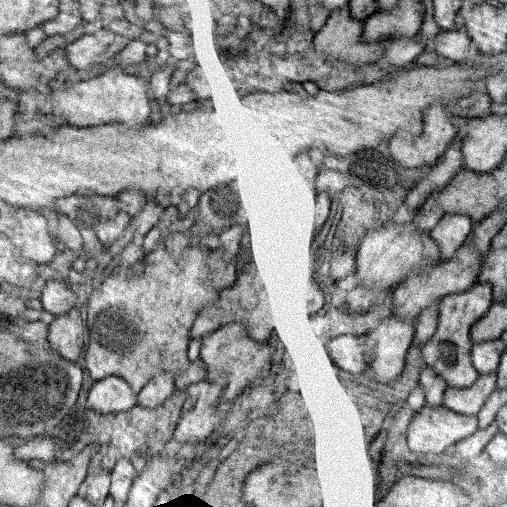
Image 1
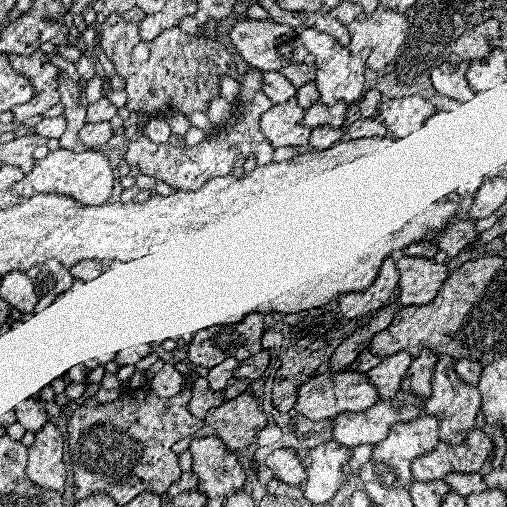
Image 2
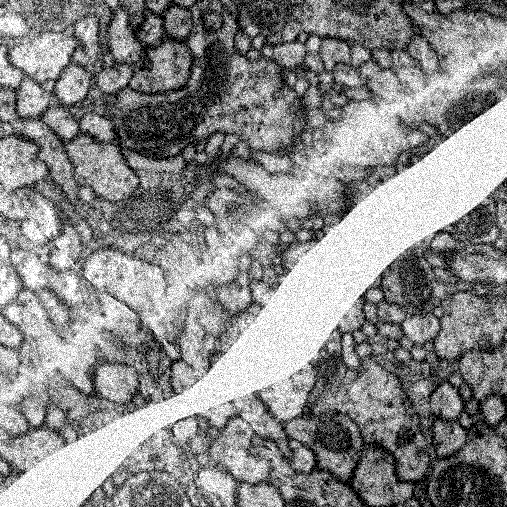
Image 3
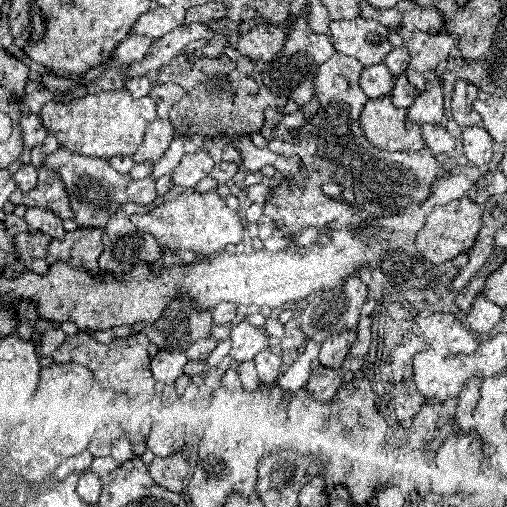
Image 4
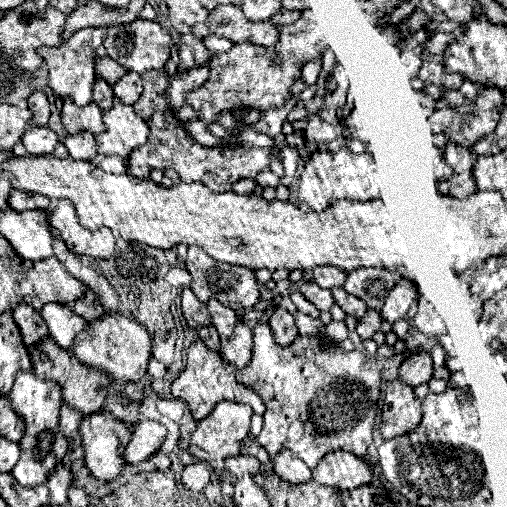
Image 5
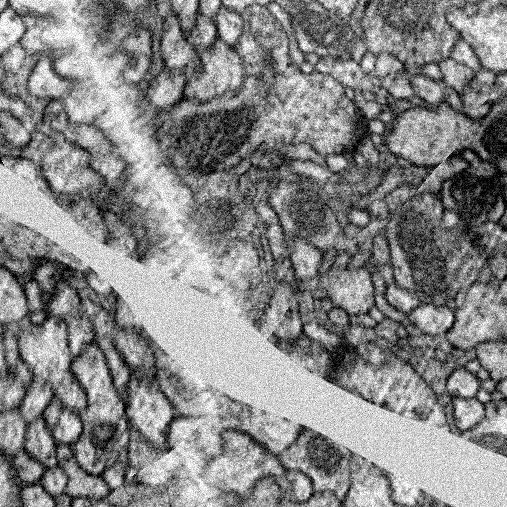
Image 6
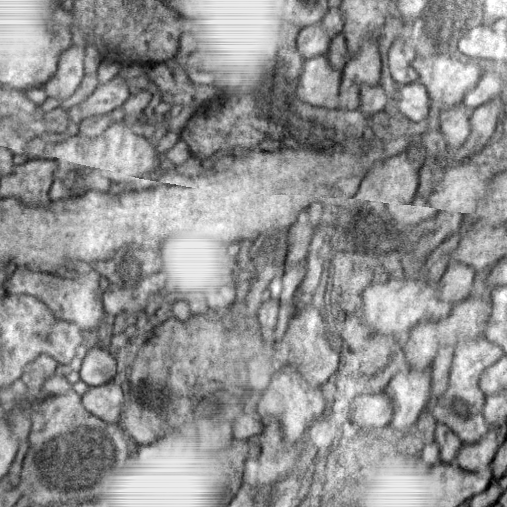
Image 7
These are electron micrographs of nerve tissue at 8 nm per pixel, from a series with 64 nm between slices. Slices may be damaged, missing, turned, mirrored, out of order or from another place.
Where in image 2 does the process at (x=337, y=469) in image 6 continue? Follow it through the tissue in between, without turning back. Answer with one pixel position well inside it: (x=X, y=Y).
(x=147, y=505)

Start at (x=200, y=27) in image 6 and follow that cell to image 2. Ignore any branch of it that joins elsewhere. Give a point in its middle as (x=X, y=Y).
(x=308, y=97)

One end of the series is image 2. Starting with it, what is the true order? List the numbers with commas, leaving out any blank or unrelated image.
2, 5, 1, 7, 4, 3, 6

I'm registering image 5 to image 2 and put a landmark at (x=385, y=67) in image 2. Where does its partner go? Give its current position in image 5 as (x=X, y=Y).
(x=24, y=71)

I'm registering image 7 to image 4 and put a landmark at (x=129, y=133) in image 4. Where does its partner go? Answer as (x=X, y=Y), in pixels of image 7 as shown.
(x=45, y=61)

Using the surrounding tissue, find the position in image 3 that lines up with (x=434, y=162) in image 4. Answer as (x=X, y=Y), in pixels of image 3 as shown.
(x=120, y=104)

